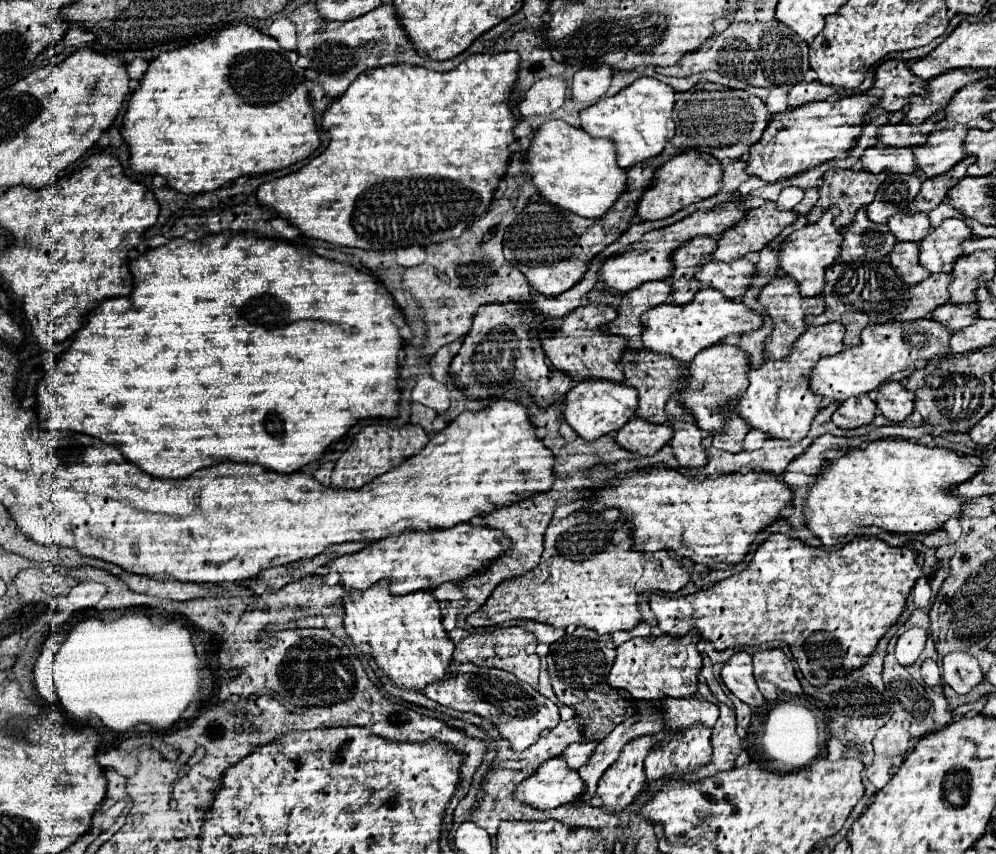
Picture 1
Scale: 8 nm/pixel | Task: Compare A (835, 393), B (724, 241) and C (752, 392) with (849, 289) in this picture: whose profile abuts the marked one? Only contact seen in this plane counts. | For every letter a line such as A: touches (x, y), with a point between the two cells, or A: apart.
A: touches (865, 326)
B: apart
C: touches (830, 322)

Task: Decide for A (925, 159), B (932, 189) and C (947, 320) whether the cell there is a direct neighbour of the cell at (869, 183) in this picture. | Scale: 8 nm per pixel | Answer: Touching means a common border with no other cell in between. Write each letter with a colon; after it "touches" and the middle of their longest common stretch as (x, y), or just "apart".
A: apart
B: apart
C: apart

